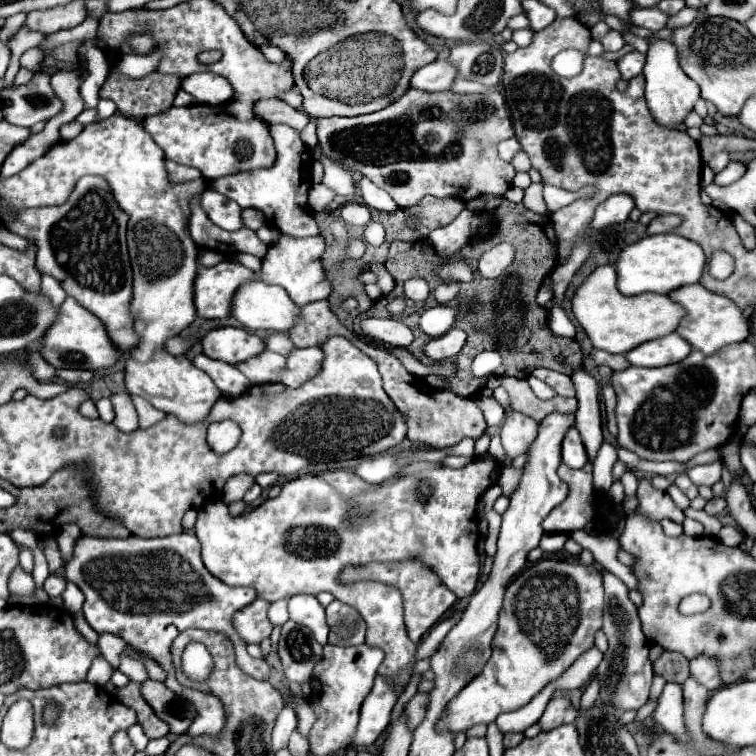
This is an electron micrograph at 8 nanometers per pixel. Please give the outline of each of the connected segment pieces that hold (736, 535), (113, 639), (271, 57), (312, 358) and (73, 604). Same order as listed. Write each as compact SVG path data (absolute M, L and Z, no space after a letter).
M723 526L717 538L728 547L737 547L742 543L744 535L735 527Z
M102 633L98 637L98 649L112 667L120 665L120 655L124 655L124 647L128 647L128 645L122 639L118 639L116 635Z
M264 45L264 47L260 47L260 51L264 53L264 57L268 61L274 61L274 63L282 63L286 59L286 55L278 47L274 47L274 45Z
M320 347L310 349L294 349L288 357L286 369L282 373L282 383L296 389L318 375L324 361L324 353Z
M68 583L66 585L66 591L62 593L62 599L64 599L64 609L68 613L76 613L82 609L82 603L84 603L84 595L82 591L74 585L74 583Z

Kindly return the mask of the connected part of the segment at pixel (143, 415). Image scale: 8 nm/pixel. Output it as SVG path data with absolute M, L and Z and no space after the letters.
M136 397L134 405L136 405L138 417L140 417L140 429L148 429L150 425L154 425L166 417L162 411L150 407L150 403L146 403L146 399L142 399L142 397Z

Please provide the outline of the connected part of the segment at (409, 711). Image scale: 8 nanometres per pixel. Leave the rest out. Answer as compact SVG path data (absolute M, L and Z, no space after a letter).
M420 691L408 701L408 705L406 705L406 715L408 715L408 725L410 725L410 729L414 729L416 725L422 723L422 719L426 717L428 703L430 703L430 695L428 695L428 693L420 693Z

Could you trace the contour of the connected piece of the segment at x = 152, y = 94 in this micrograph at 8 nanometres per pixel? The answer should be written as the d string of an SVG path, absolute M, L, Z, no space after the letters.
M110 69L102 89L100 89L100 99L110 99L118 105L118 111L126 117L134 117L134 119L142 119L146 115L156 115L164 109L168 109L174 101L176 91L180 89L182 77L178 75L162 75L162 73L152 73L146 75L146 79L130 79L124 75L116 75L114 69Z

